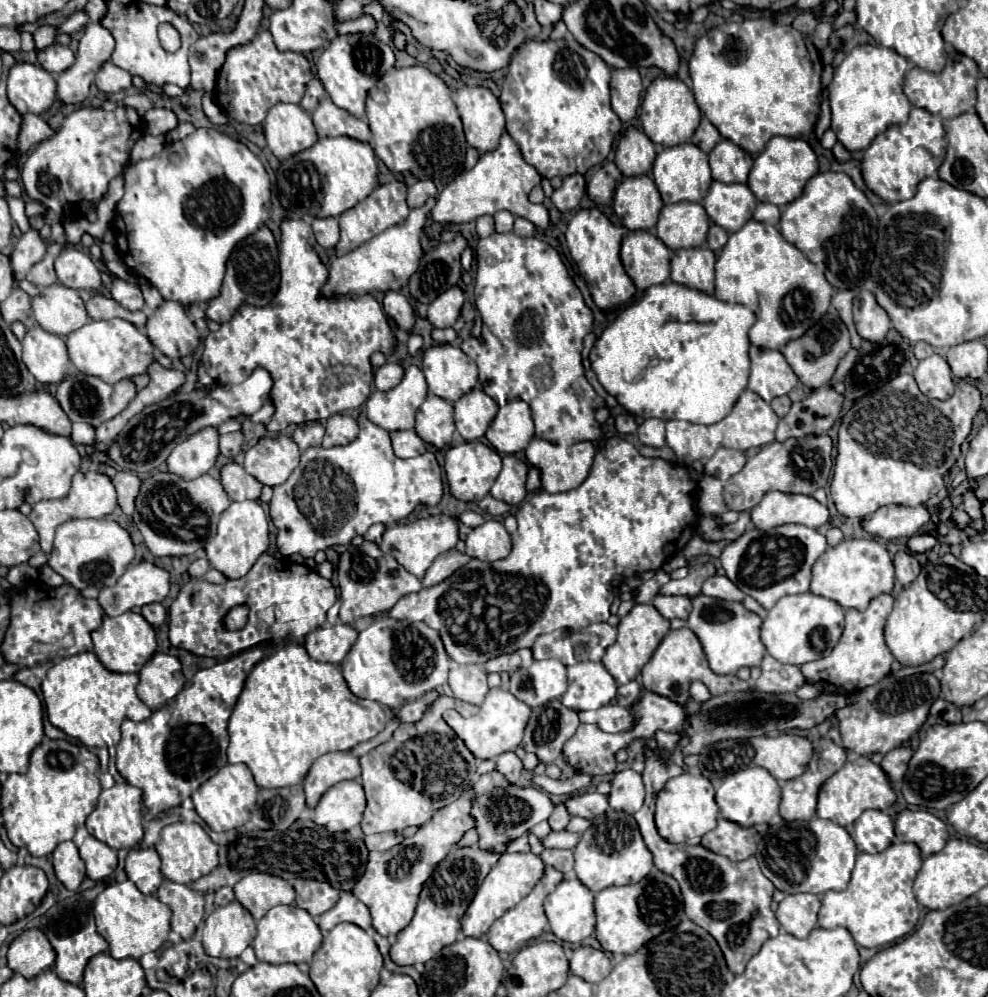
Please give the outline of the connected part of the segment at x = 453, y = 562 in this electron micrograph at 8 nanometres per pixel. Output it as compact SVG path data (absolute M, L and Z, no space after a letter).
M451 549L443 555L439 555L433 565L427 569L425 577L423 577L423 587L433 587L443 583L445 579L449 579L457 569L461 569L463 565L469 563L469 557L459 553L457 549Z

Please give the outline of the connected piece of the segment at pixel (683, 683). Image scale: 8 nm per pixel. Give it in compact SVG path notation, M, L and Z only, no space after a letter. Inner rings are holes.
M681 627L677 631L669 631L665 635L665 639L659 643L659 647L655 649L653 657L647 661L647 665L641 671L643 689L675 701L677 705L681 705L685 709L685 715L689 717L689 715L699 713L701 711L701 705L703 705L699 701L693 701L691 695L689 695L689 687L691 687L693 681L701 681L709 689L711 697L723 695L727 691L751 691L751 687L749 687L747 681L741 681L735 675L715 675L709 669L707 659L705 659L705 653L701 649L701 643L699 643L697 635L691 629Z

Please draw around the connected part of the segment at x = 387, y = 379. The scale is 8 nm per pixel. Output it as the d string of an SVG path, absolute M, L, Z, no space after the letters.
M385 363L375 369L375 387L379 391L389 391L401 383L405 369L399 363Z

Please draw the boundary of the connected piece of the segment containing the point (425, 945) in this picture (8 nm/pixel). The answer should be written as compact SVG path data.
M453 847L449 855L435 867L433 877L423 885L415 917L403 931L399 931L397 941L391 947L393 963L397 965L427 963L443 947L455 943L461 937L461 917L497 859L499 855L491 855L489 851L479 851L475 847L463 849Z

